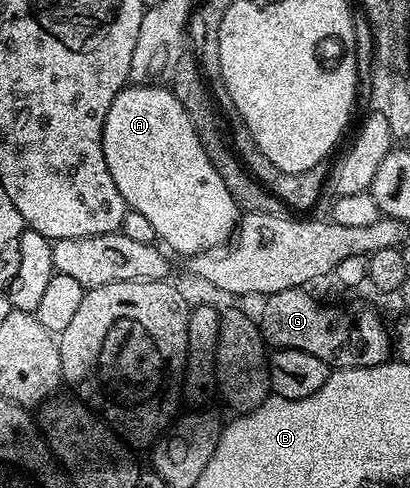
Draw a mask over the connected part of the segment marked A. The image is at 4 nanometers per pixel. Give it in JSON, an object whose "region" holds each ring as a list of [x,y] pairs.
{"region":[[[143,83],[125,87],[114,103],[110,103],[110,111],[106,115],[104,154],[106,167],[110,167],[110,179],[114,179],[118,191],[122,191],[122,199],[128,208],[141,213],[154,226],[157,238],[165,241],[163,244],[169,250],[172,248],[176,253],[185,253],[185,258],[191,259],[197,253],[216,251],[231,242],[242,210],[230,195],[226,183],[222,183],[222,175],[214,171],[200,142],[200,134],[171,88]]]}

